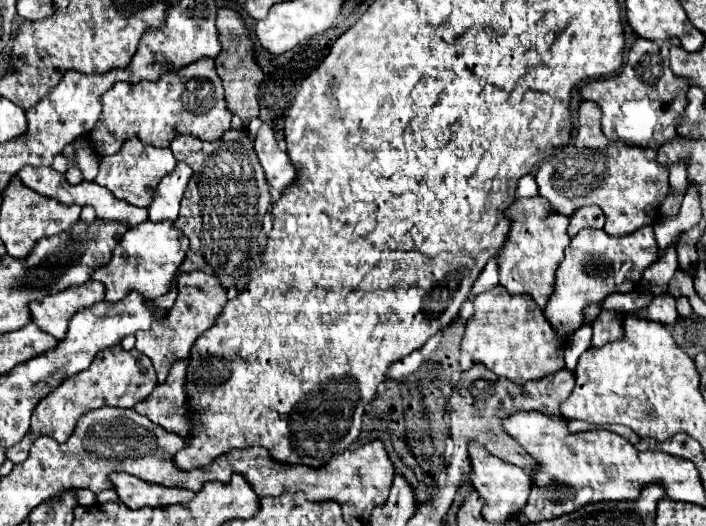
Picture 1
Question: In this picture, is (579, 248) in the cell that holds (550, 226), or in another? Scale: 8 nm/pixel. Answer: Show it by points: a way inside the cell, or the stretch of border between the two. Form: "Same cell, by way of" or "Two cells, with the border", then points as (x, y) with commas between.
Two cells, with the border (551, 295), (553, 285), (555, 284), (557, 263), (560, 263), (560, 260), (564, 257), (564, 252), (569, 246), (571, 239)

